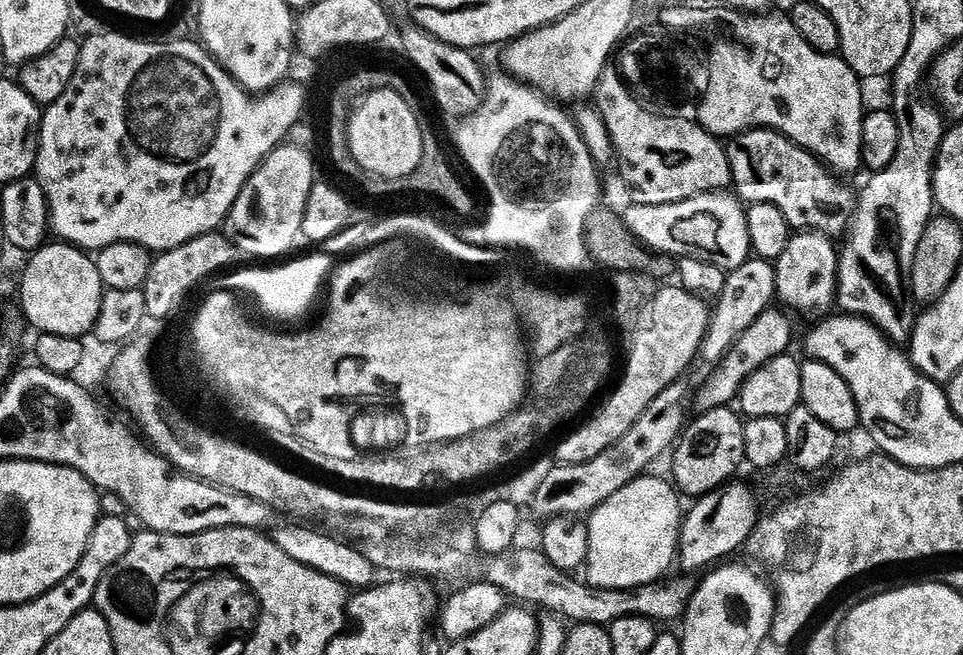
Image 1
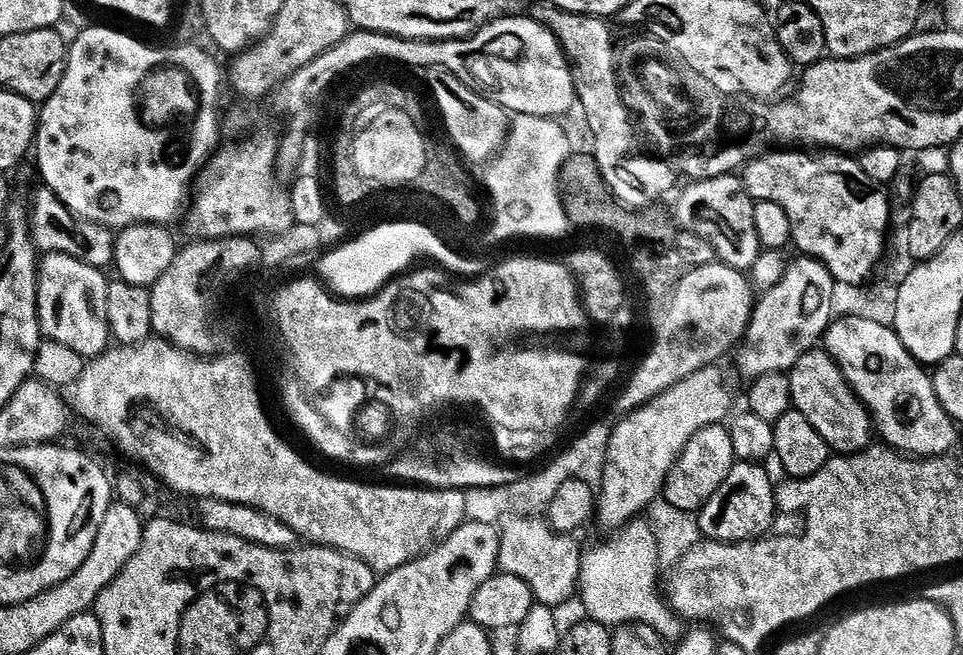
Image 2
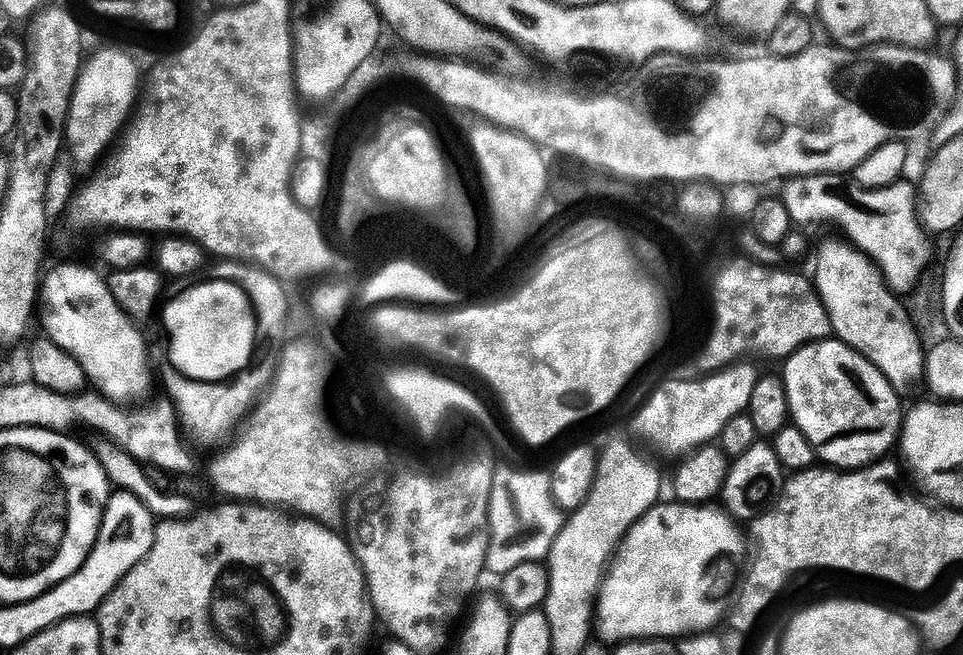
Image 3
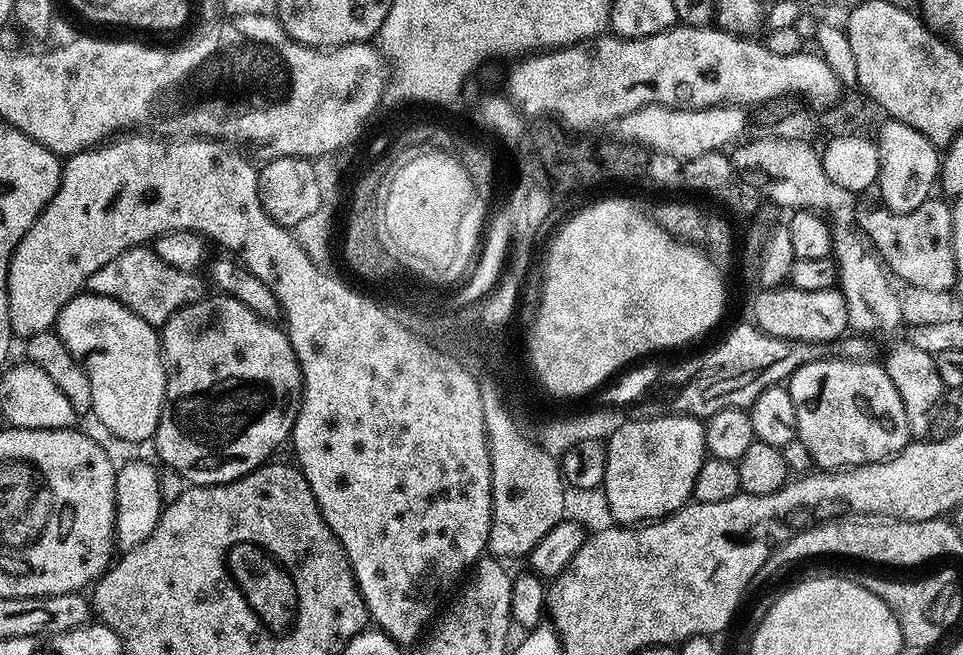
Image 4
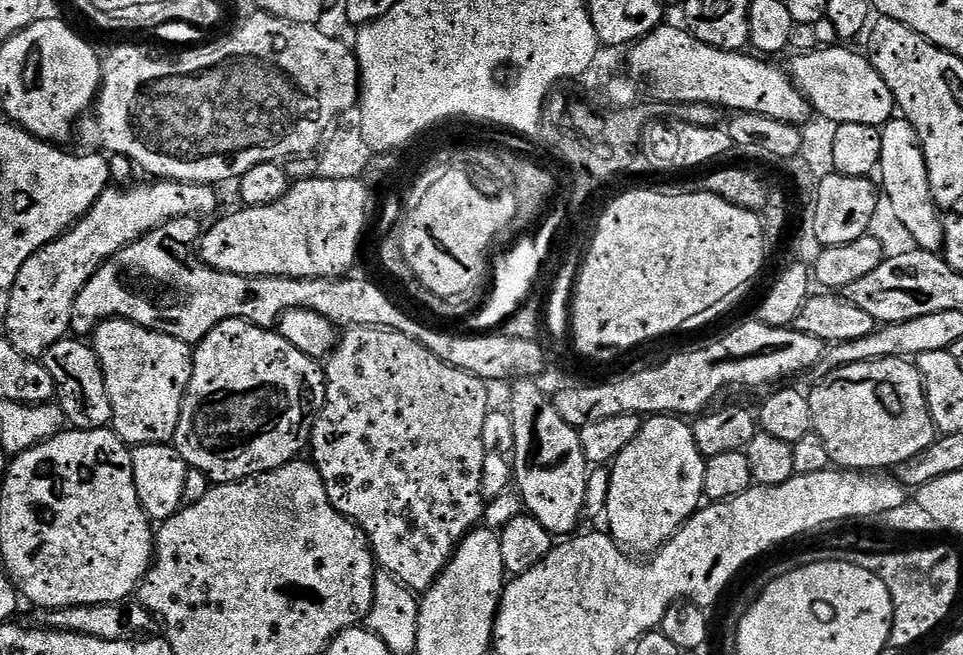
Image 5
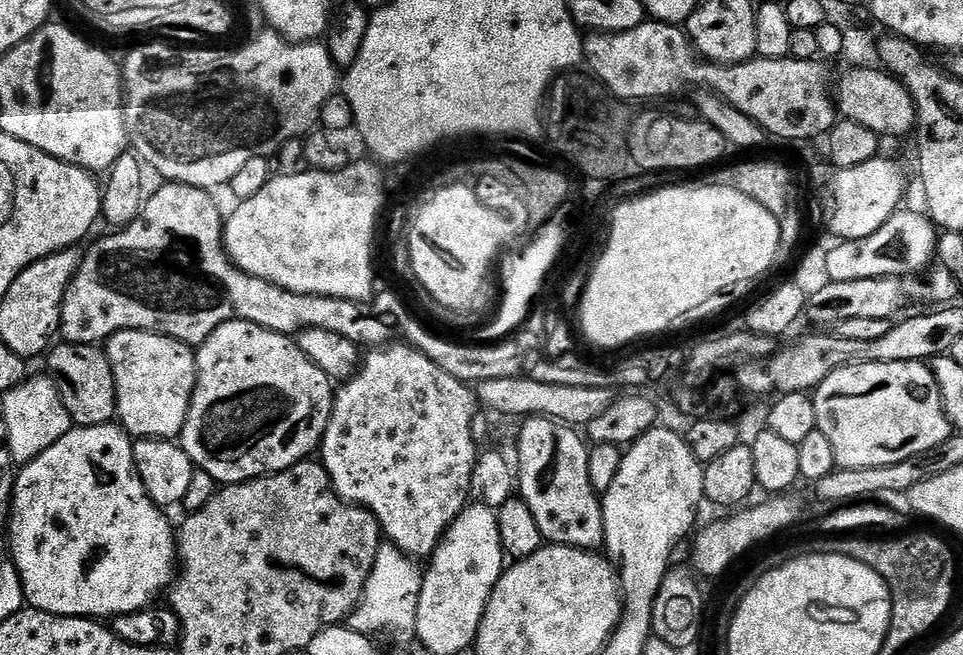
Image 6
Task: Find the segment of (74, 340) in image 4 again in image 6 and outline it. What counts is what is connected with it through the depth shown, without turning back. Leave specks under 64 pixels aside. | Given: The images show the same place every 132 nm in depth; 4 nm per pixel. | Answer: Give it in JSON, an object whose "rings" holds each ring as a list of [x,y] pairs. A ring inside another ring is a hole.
{"rings":[[[116,332],[106,342],[116,383],[116,414],[133,438],[175,441],[184,430],[196,389],[196,352],[157,332]]]}

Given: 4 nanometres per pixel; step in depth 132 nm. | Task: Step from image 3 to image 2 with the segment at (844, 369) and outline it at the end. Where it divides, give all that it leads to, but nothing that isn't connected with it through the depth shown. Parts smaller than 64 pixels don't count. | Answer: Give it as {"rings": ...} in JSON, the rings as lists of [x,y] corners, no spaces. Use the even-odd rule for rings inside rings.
{"rings":[[[827,351],[807,352],[792,367],[788,376],[792,407],[795,411],[806,414],[810,426],[826,438],[829,449],[836,454],[861,452],[874,440],[874,425],[863,402],[854,394],[846,382],[842,370],[833,362]]]}

